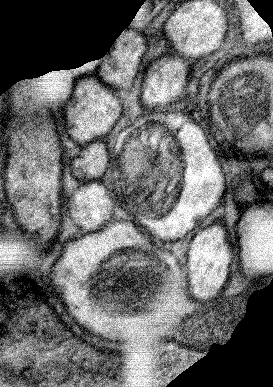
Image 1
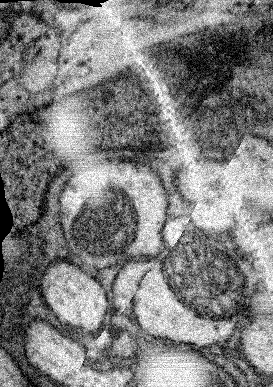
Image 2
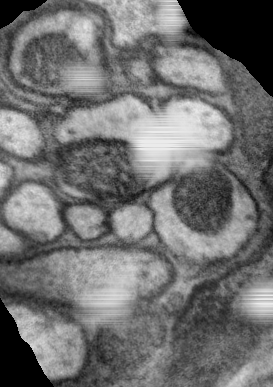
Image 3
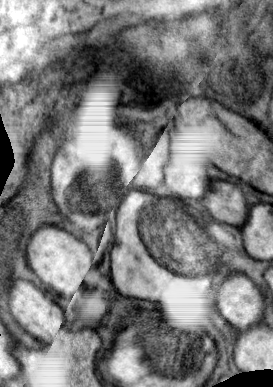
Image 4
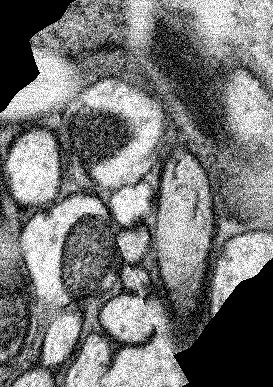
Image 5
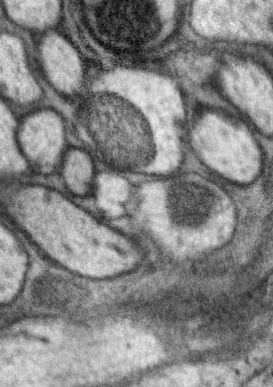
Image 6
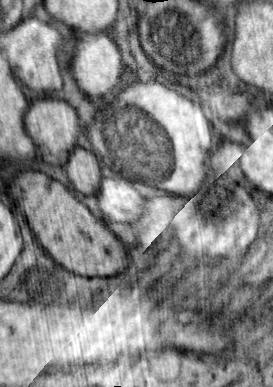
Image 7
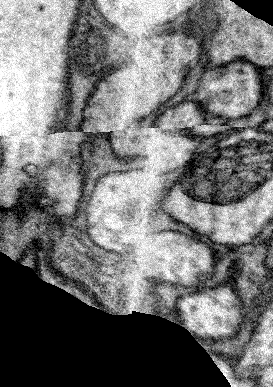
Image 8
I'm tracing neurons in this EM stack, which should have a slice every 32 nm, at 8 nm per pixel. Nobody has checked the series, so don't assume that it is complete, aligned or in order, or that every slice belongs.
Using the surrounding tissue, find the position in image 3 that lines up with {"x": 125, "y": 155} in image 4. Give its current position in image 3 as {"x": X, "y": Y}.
{"x": 193, "y": 238}

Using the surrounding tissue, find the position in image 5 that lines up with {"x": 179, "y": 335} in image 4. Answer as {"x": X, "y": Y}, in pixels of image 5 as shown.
{"x": 10, "y": 315}

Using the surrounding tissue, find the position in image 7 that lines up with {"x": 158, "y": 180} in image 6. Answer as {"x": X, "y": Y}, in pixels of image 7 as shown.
{"x": 168, "y": 196}

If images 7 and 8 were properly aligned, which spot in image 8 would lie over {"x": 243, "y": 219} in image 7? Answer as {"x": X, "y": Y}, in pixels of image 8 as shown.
{"x": 117, "y": 236}

